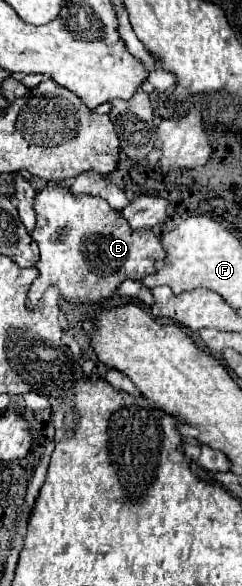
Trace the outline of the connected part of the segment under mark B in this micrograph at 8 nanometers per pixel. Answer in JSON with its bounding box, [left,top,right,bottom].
[26,187,164,311]

